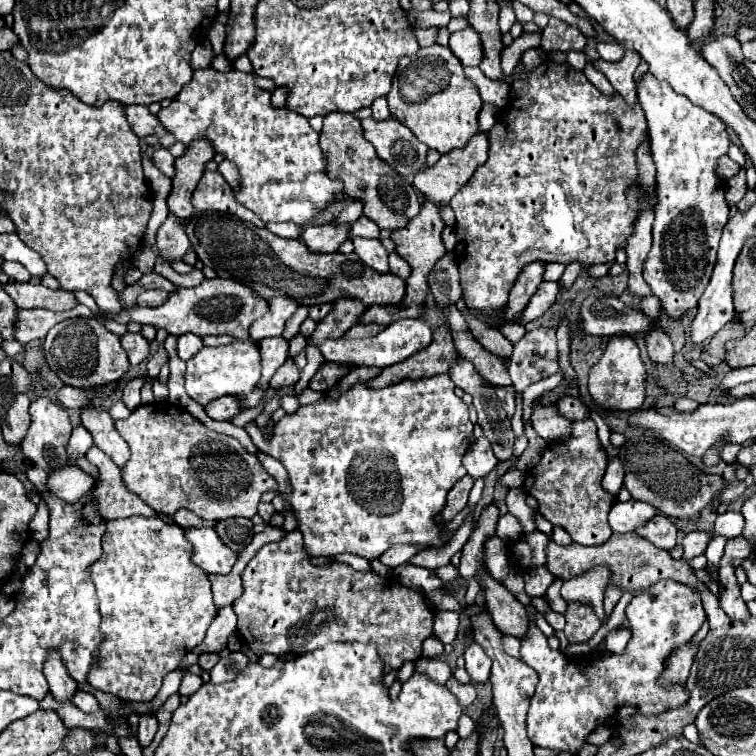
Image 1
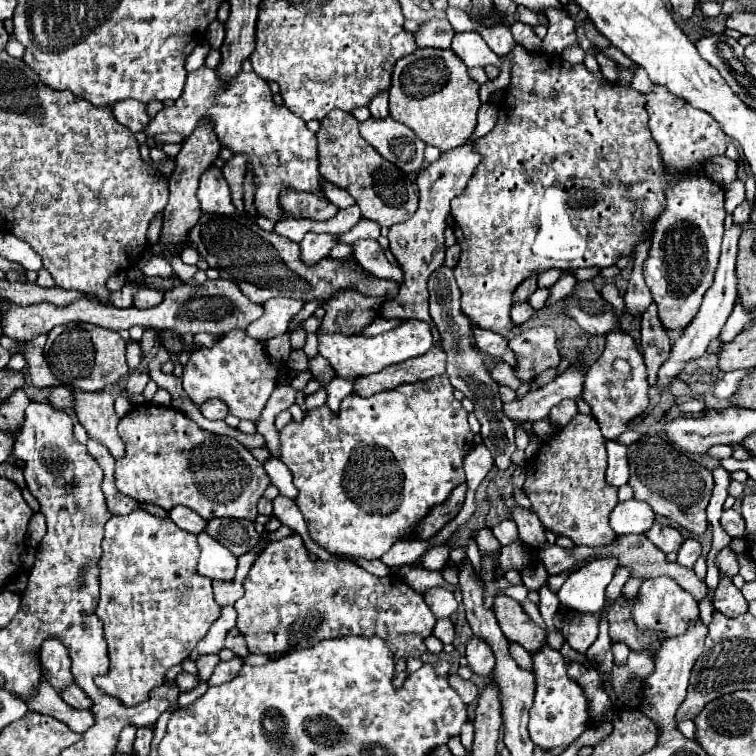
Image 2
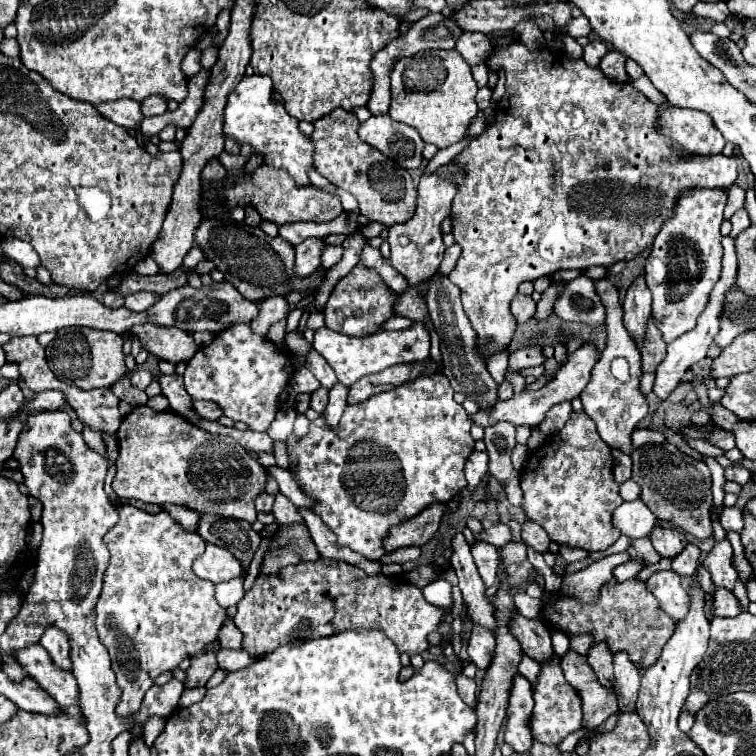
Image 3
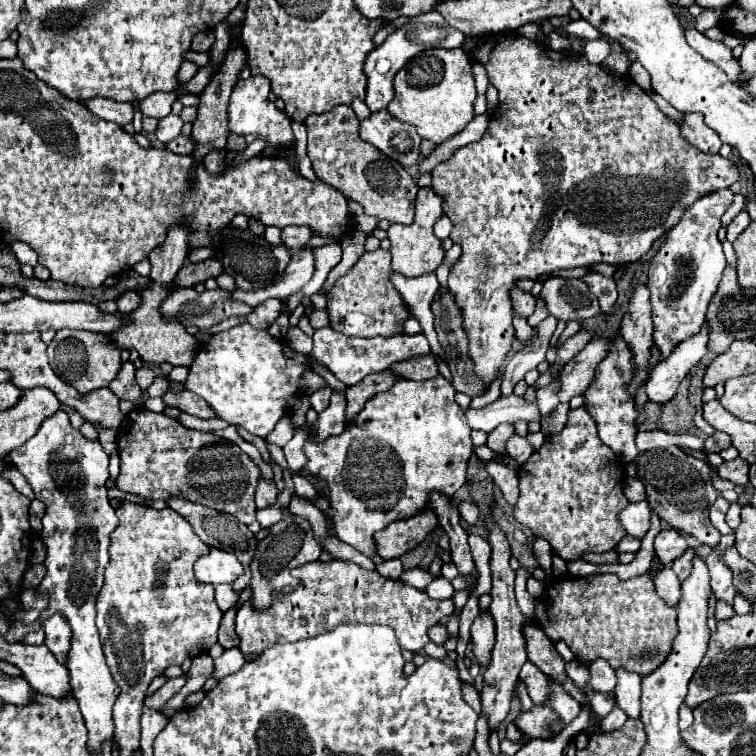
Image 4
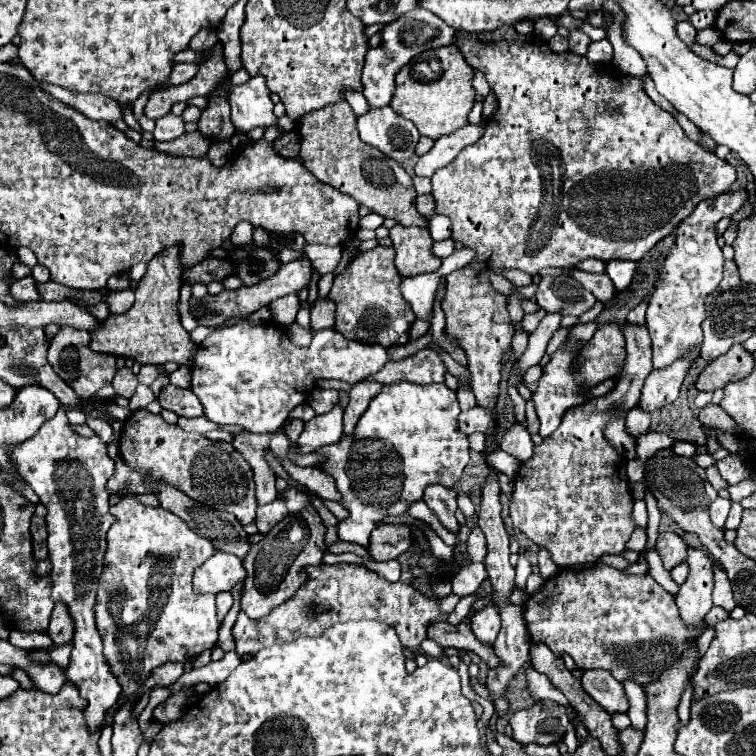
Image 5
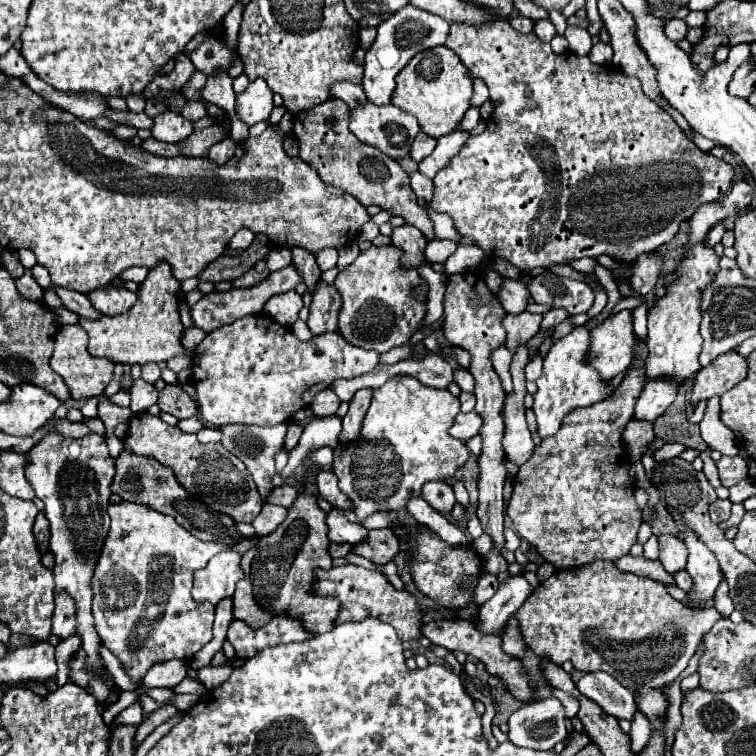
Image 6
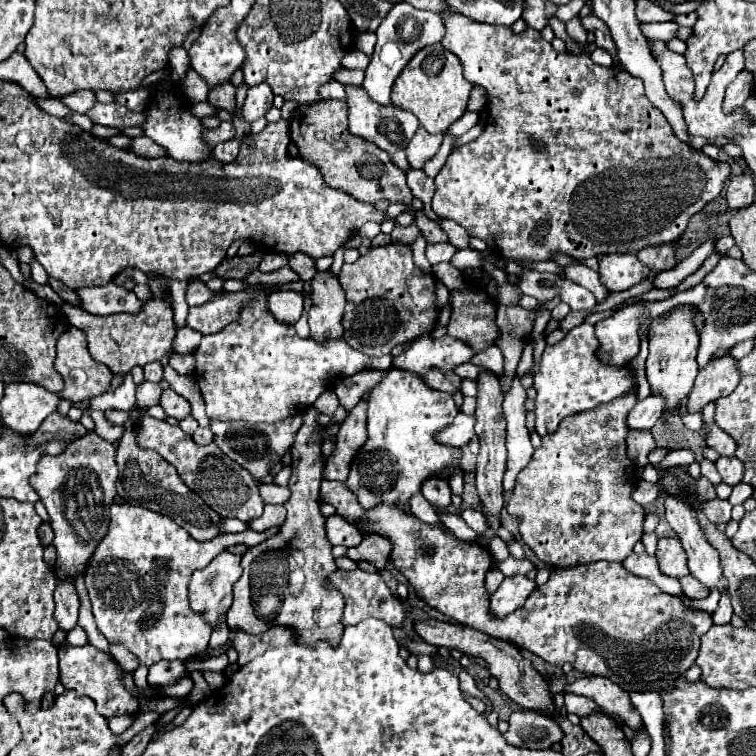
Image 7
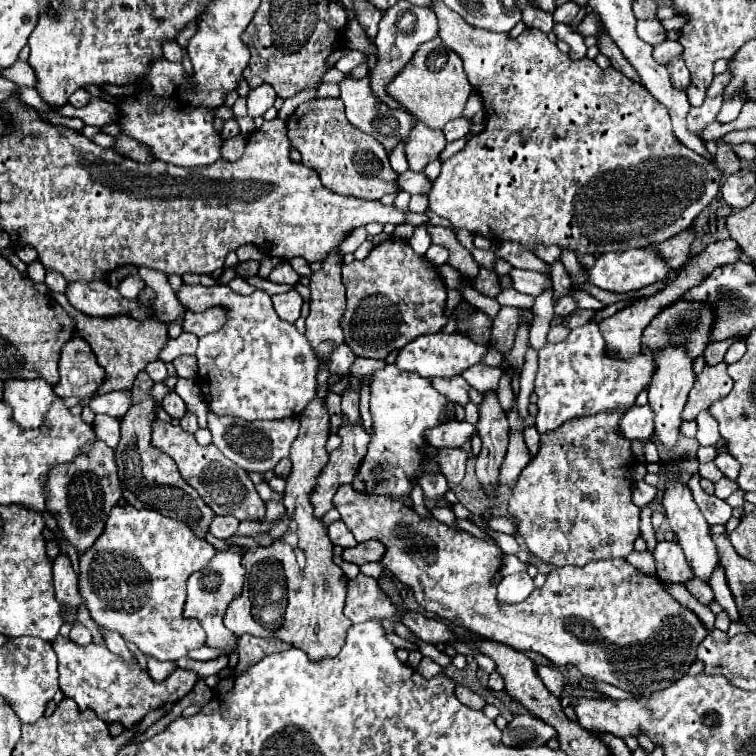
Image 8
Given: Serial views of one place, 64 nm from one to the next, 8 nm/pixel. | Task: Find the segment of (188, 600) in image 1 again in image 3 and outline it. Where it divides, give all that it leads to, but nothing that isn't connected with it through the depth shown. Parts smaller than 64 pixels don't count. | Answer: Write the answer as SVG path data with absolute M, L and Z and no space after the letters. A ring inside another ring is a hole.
M132 504L118 508L118 524L104 536L104 542L110 550L110 566L104 574L102 594L96 604L96 630L100 642L106 646L116 682L122 690L116 707L120 718L132 718L144 700L146 690L154 684L162 672L176 668L184 658L192 658L204 650L210 642L218 638L218 630L224 624L226 610L214 598L214 584L200 580L192 572L192 562L198 554L204 552L204 540L178 524L168 512L160 510L148 514Z

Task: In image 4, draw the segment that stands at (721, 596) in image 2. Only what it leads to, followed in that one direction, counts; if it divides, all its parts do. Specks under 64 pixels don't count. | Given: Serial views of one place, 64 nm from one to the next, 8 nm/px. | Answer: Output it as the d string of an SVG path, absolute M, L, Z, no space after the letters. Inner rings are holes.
M716 602L716 608L714 608L714 618L716 620L728 620L728 618L732 618L734 616L734 608L732 606L728 606L726 602Z

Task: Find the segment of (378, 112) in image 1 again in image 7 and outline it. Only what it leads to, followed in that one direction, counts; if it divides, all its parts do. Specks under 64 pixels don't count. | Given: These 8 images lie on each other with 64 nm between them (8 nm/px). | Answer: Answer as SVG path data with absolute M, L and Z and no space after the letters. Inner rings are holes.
M406 2L394 4L394 8L388 12L388 16L382 20L382 24L376 30L378 42L374 56L366 68L366 78L364 78L364 90L376 100L378 104L392 104L390 100L390 90L402 68L410 62L410 58L422 50L428 44L436 44L444 36L444 22L440 14L428 12L428 10L416 10L414 6L408 6Z

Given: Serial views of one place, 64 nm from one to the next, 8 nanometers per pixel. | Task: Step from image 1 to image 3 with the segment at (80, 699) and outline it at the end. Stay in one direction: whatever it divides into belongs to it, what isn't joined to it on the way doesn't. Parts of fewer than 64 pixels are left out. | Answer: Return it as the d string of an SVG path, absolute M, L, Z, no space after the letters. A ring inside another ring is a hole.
M32 644L16 652L16 660L40 688L44 688L60 706L78 704L78 686L72 672L64 672L52 664L52 658L40 644Z

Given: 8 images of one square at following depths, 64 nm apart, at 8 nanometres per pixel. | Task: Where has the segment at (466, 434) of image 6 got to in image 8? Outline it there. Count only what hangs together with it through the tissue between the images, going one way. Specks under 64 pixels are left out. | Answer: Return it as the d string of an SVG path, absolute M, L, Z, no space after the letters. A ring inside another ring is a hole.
M448 422L448 424L440 424L436 428L430 428L428 432L424 432L424 440L428 440L428 444L432 448L462 448L472 436L472 424L464 422Z

